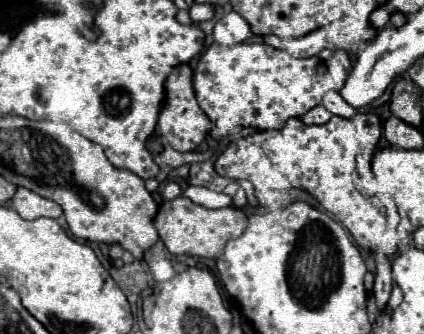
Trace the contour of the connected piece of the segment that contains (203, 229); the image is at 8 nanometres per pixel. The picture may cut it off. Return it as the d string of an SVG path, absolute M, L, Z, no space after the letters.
M179 196L175 200L165 200L159 206L157 216L153 218L153 224L157 224L159 238L165 242L171 254L219 258L223 254L223 246L231 238L237 238L243 234L243 230L247 228L247 216L243 214L243 210L233 208L233 206L227 206L221 210L209 210L209 208L193 204L185 196Z

